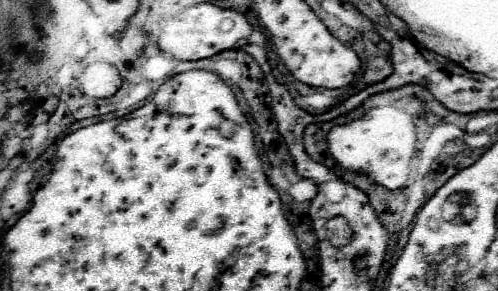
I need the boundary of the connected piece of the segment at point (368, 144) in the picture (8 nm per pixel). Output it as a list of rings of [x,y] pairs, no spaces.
[[[379,106],[365,112],[361,118],[335,126],[329,132],[327,146],[335,162],[347,172],[361,172],[371,182],[385,186],[387,190],[399,190],[407,182],[409,163],[414,158],[424,160],[431,172],[431,164],[441,154],[443,146],[451,140],[451,133],[444,127],[427,126],[417,116],[407,114],[395,106]]]

